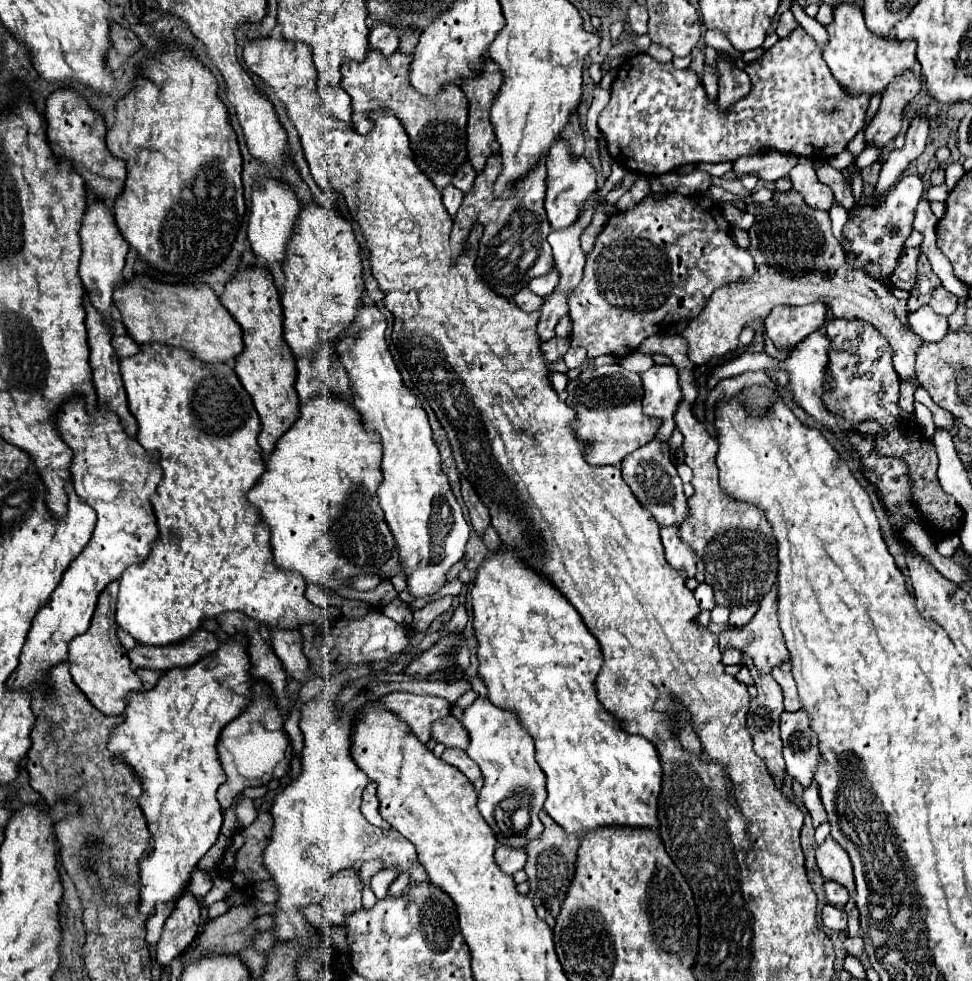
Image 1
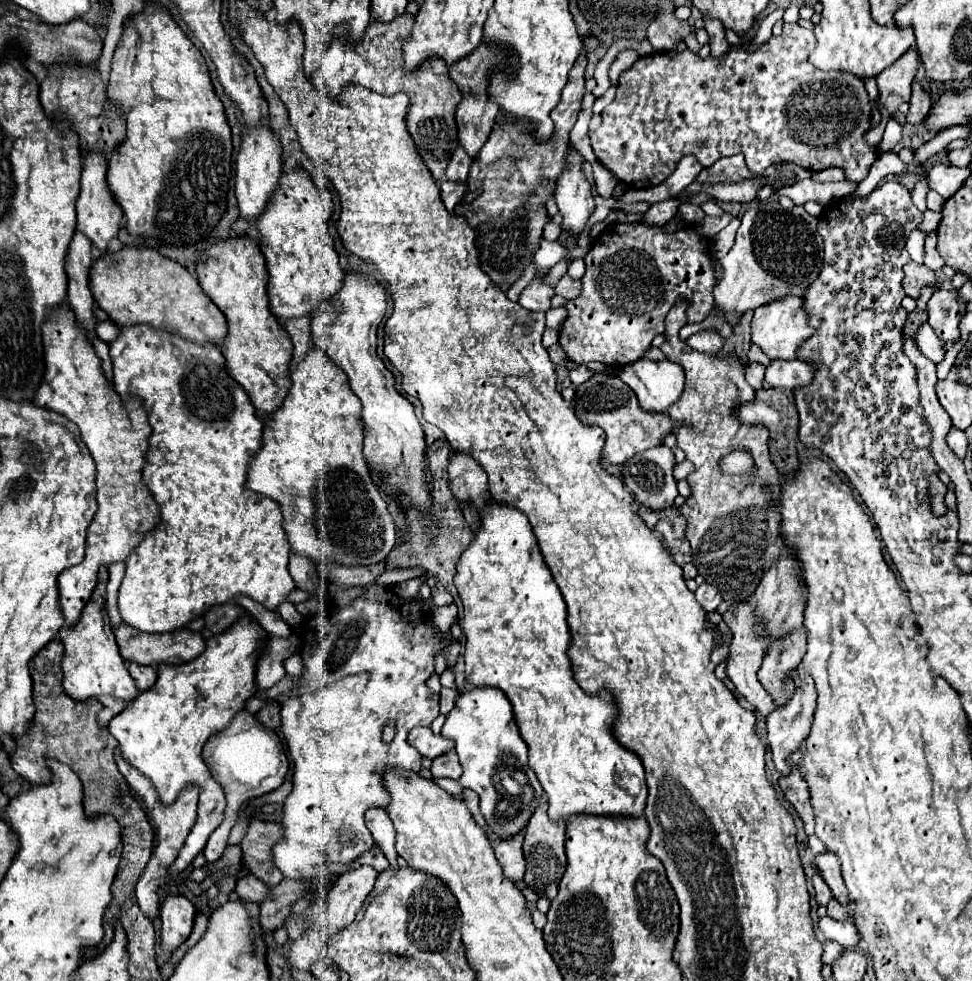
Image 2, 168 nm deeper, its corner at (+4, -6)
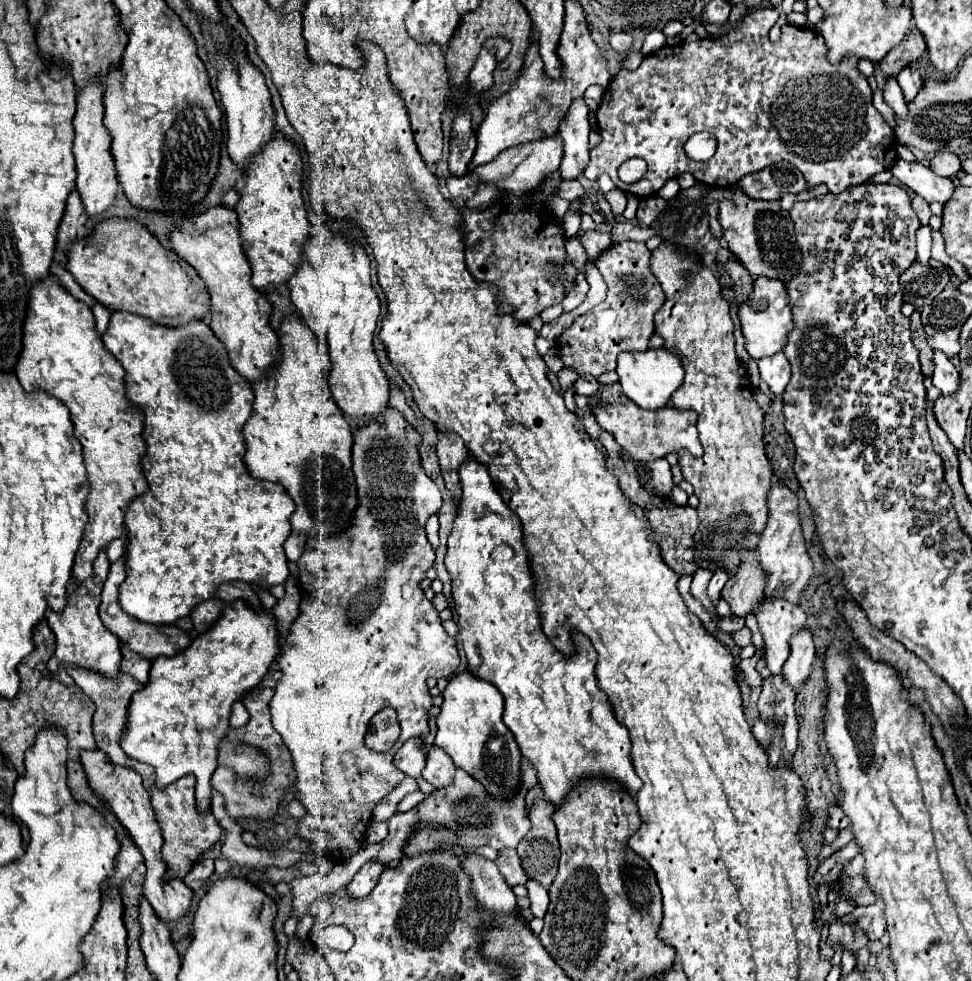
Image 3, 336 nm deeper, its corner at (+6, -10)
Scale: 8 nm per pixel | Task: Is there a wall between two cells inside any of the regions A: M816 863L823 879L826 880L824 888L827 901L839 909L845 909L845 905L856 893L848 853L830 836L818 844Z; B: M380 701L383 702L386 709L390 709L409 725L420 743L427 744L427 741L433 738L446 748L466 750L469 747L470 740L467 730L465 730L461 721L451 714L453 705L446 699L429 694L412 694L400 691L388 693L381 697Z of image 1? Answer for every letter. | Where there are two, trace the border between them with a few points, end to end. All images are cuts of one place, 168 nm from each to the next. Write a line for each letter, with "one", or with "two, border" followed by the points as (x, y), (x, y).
A: two, border (826, 881), (834, 880), (839, 882), (852, 895)
B: two, border (450, 714), (438, 718), (432, 724), (432, 737)

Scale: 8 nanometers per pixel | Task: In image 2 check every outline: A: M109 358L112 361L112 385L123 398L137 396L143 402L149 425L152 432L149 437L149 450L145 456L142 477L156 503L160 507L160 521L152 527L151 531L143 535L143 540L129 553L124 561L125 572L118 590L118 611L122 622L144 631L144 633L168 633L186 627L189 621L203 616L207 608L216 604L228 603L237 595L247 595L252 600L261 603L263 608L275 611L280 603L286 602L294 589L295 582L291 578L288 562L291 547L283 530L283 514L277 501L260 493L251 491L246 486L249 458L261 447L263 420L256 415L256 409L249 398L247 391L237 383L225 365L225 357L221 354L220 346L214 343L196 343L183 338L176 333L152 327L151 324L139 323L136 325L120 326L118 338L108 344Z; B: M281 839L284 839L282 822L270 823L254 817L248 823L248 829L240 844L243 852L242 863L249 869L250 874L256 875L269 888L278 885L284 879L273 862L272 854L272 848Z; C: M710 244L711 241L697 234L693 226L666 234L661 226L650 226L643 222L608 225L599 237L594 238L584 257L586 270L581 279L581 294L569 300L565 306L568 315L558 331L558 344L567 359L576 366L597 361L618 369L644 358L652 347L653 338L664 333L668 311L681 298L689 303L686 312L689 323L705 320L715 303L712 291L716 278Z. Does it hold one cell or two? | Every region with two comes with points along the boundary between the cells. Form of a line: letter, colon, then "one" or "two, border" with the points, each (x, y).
A: one
B: one
C: one

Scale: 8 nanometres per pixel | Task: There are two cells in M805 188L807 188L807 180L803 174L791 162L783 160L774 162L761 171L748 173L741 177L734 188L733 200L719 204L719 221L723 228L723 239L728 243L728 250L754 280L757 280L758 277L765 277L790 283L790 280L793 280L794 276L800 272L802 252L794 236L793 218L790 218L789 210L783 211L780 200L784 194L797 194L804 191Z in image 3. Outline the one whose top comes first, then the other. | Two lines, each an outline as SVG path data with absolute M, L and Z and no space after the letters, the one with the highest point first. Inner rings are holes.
M778 161L761 171L741 177L735 187L740 187L756 201L781 200L784 194L797 194L807 188L807 180L799 169L788 161Z
M735 187L733 200L720 203L718 214L720 226L723 228L723 239L728 243L729 252L754 280L757 280L758 277L765 277L790 283L790 280L798 275L802 264L802 252L794 236L793 218L790 218L789 210L783 211L780 200L756 201L744 195L744 191L740 187Z

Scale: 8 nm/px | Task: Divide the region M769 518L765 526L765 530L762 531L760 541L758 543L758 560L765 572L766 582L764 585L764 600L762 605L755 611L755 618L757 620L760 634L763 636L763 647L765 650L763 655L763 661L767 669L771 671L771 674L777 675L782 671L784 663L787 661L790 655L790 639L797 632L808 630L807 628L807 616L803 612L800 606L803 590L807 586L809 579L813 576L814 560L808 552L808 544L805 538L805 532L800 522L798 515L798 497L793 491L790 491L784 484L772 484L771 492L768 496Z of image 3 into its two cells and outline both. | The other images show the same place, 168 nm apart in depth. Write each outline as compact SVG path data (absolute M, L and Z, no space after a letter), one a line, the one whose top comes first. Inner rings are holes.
M772 484L768 496L769 518L758 543L758 560L765 572L764 596L800 606L803 590L813 576L814 560L808 552L805 532L798 515L798 497L784 484Z
M764 596L755 618L763 636L763 661L771 674L780 674L790 655L790 639L797 632L808 630L807 616L801 606Z

